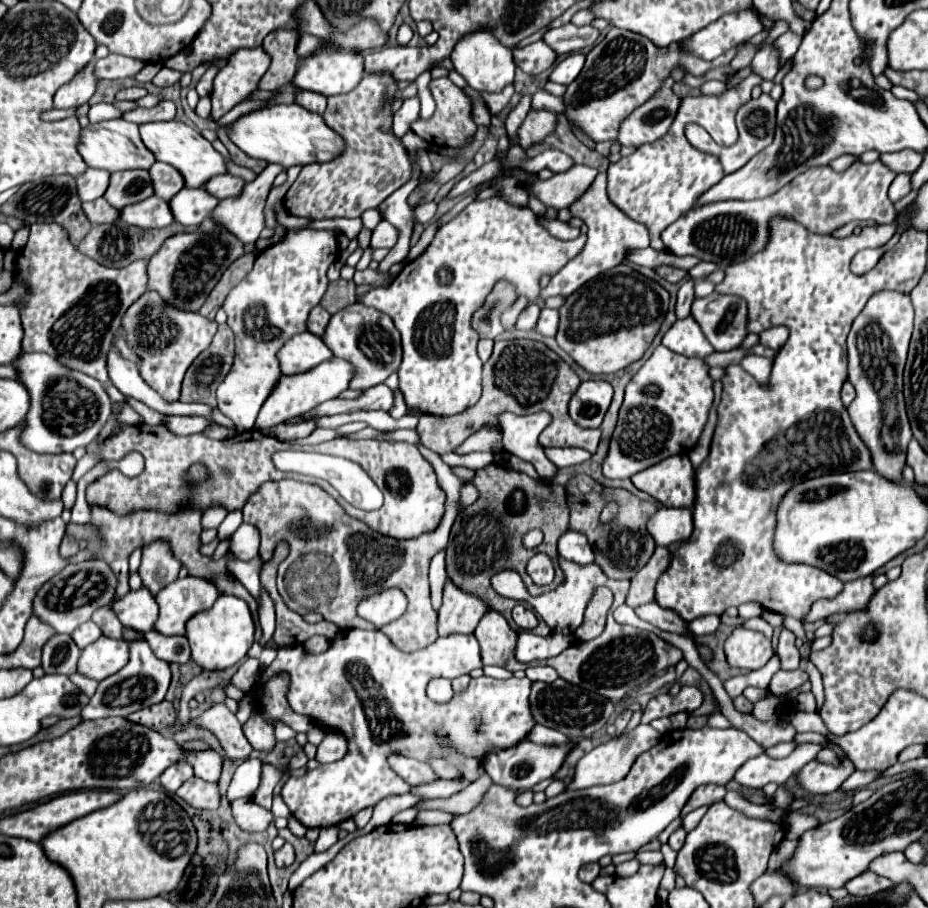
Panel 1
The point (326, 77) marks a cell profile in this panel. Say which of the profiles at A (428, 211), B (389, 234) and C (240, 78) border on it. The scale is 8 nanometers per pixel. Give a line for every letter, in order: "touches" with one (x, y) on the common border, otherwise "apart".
A: apart
B: apart
C: apart

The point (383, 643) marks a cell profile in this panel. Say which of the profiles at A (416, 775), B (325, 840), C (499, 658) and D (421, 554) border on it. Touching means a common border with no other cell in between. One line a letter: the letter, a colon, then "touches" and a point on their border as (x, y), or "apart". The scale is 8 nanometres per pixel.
A: touches (395, 771)
B: touches (328, 826)
C: touches (479, 649)
D: touches (404, 650)

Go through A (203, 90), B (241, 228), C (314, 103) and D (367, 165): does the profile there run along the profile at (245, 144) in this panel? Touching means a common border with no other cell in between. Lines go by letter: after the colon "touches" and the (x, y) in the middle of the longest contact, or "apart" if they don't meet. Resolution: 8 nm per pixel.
A: apart
B: touches (278, 164)
C: touches (307, 108)
D: touches (339, 134)

